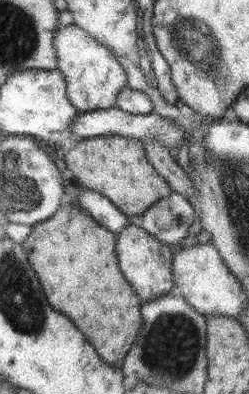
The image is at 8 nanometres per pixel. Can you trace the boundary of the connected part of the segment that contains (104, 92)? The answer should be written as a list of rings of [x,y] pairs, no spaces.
[[[74,24],[58,26],[54,30],[52,45],[56,51],[56,69],[66,81],[66,97],[76,112],[106,110],[114,107],[116,96],[127,86],[126,72],[110,51],[96,42],[85,30]]]

